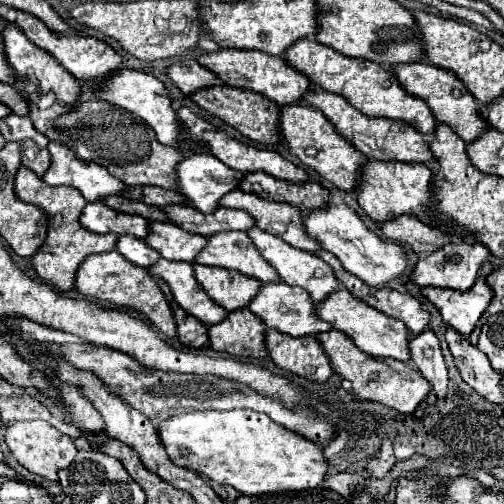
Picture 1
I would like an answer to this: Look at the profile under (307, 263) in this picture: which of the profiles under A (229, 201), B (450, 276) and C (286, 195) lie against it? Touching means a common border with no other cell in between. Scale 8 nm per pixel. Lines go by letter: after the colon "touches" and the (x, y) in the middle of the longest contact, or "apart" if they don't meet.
A: touches (284, 240)
B: apart
C: apart

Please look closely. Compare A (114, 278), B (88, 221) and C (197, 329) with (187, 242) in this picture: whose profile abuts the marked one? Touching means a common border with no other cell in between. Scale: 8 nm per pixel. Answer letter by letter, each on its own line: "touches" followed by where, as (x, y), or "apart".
A: apart
B: touches (147, 230)
C: apart

